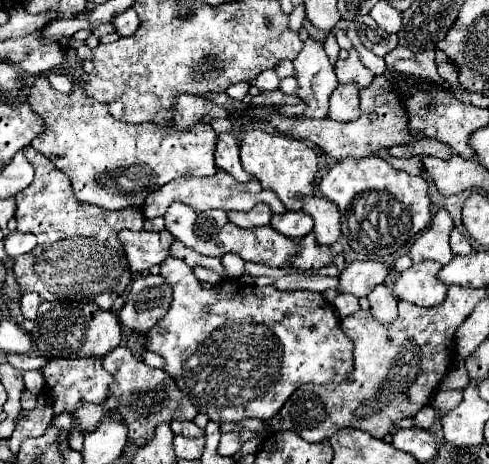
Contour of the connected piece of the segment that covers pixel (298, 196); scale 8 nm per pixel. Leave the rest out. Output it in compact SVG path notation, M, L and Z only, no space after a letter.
M261 129L247 131L241 141L241 165L247 173L259 179L263 189L273 191L291 211L299 211L301 199L313 193L311 185L317 173L317 155L303 139L293 139L279 133L265 133Z

